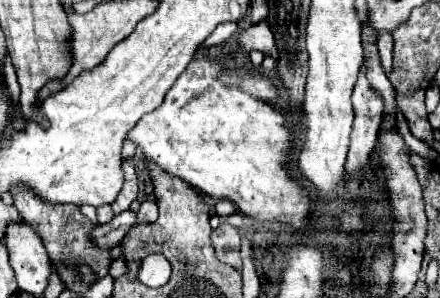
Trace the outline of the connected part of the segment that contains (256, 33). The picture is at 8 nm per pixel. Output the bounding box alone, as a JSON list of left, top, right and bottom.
[238,22,278,52]

